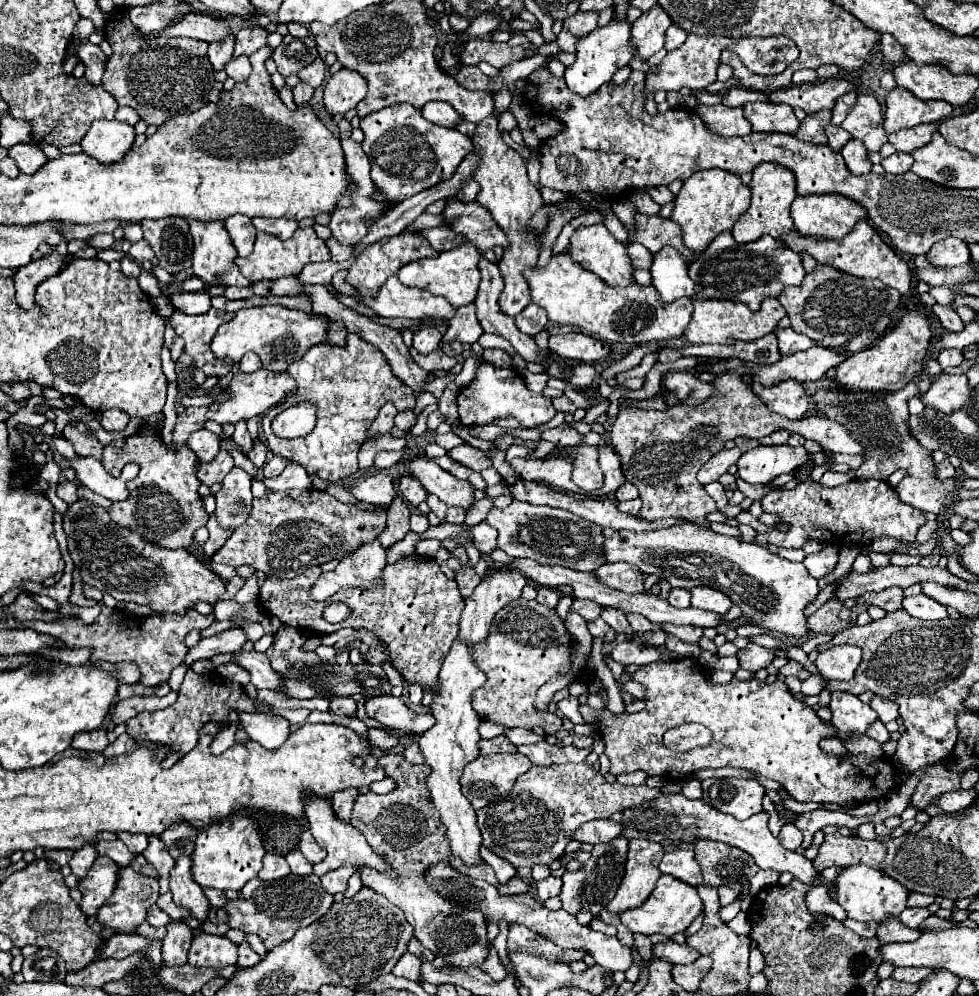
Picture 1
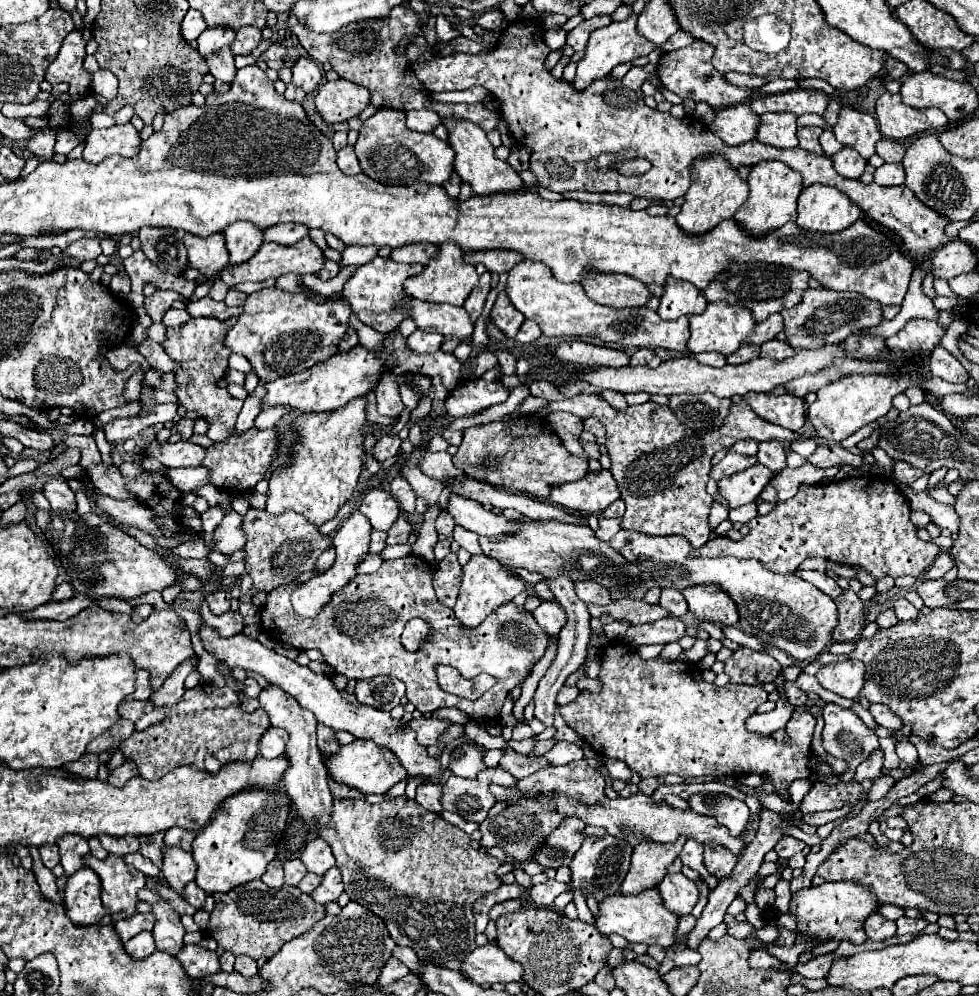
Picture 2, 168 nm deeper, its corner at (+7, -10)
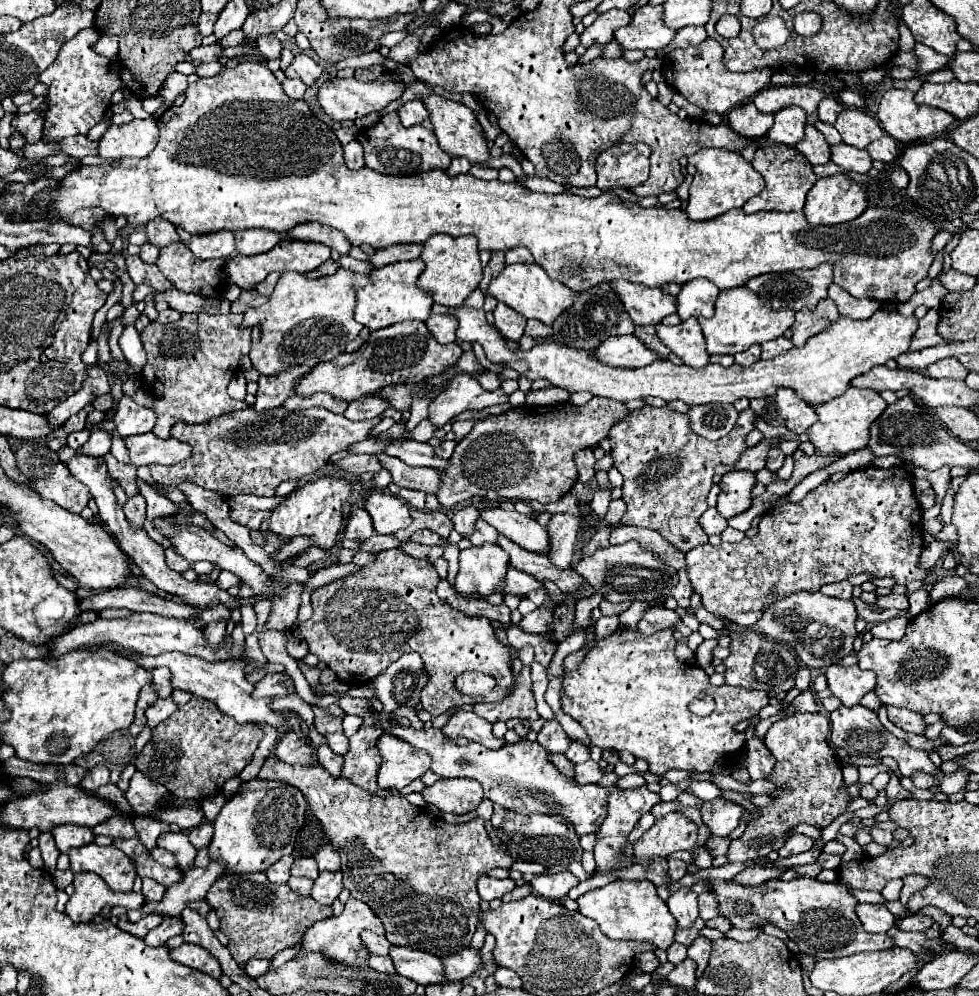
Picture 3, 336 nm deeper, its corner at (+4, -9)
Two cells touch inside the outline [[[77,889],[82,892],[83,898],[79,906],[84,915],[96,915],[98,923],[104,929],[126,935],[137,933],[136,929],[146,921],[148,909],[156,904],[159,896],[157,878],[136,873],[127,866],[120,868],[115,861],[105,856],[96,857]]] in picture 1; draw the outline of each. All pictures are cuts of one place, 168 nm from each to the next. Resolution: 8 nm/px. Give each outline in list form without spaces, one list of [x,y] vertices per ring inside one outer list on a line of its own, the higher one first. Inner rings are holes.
[[[105,856],[96,857],[86,877],[77,887],[82,892],[83,898],[79,906],[84,915],[95,916],[112,896],[118,883],[120,869],[112,859]]]
[[[121,867],[118,883],[112,896],[100,907],[96,919],[104,929],[112,929],[115,934],[136,934],[136,929],[146,921],[148,909],[155,905],[159,896],[159,884],[157,878],[136,873],[126,867]]]

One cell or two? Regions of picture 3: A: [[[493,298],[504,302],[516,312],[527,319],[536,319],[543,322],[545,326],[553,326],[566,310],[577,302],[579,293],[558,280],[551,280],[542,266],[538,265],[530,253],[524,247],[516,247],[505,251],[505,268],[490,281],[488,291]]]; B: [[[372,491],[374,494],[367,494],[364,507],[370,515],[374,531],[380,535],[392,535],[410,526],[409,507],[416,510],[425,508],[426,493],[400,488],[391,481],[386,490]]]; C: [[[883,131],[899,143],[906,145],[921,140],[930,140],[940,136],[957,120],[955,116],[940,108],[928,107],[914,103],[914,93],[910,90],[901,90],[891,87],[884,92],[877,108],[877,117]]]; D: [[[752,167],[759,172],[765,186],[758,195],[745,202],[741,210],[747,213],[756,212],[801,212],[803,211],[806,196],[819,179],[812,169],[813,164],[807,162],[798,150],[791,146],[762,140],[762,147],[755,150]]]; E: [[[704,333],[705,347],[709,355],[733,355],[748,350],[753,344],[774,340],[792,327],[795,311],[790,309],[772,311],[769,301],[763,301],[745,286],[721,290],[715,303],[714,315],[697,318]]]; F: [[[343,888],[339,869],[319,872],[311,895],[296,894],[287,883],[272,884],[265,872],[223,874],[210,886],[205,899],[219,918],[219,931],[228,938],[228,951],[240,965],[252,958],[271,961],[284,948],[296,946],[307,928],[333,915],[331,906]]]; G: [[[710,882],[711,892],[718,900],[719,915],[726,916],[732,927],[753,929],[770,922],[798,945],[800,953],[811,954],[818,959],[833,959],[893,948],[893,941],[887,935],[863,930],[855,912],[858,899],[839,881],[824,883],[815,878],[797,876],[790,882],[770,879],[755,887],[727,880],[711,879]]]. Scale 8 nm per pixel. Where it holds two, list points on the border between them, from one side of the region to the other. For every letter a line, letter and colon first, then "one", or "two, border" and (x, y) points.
A: two, border (534, 261), (519, 262), (505, 265)
B: two, border (386, 490), (400, 497), (409, 506)
C: one
D: one
E: one
F: two, border (311, 894), (319, 903), (330, 906)
G: one

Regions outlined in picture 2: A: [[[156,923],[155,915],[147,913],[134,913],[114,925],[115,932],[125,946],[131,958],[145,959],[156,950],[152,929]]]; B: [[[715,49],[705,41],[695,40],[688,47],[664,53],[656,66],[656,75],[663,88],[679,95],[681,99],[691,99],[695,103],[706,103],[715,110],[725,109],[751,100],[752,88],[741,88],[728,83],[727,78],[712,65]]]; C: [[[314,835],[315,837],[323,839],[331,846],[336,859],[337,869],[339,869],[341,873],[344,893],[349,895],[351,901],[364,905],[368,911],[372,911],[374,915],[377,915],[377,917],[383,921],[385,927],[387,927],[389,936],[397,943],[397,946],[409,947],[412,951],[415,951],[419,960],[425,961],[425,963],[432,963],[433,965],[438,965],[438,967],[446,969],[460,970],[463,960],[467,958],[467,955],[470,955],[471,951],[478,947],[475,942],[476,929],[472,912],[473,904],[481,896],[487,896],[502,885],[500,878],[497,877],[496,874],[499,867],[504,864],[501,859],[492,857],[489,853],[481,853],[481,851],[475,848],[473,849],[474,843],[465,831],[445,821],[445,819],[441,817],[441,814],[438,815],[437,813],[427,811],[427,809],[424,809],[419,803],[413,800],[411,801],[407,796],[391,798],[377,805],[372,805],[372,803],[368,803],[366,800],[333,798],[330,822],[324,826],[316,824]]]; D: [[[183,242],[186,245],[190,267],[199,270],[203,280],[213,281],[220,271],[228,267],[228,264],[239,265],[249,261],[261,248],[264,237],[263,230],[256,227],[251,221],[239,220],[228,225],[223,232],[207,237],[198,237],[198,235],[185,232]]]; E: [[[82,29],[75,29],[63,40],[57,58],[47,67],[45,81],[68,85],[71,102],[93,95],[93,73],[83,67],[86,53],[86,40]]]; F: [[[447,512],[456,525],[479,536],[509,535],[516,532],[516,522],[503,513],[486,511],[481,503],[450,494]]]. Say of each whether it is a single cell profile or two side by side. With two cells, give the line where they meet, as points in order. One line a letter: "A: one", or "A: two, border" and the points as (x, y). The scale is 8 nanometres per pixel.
A: two, border (151, 931), (143, 930), (132, 936), (124, 944)
B: one
C: one
D: two, border (223, 232), (226, 249), (229, 253), (229, 263)
E: one
F: one

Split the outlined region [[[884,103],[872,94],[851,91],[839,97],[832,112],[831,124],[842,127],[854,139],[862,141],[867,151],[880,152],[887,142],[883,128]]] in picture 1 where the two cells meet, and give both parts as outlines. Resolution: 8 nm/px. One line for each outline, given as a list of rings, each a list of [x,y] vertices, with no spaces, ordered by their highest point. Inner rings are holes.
[[[851,91],[843,95],[843,97],[839,97],[839,99],[837,99],[834,109],[831,110],[831,124],[839,126],[842,121],[844,121],[844,118],[847,117],[850,109],[854,107],[856,98],[858,98],[858,94],[856,94],[855,91]]]
[[[858,94],[854,107],[839,125],[854,139],[862,141],[867,151],[880,152],[887,142],[886,130],[883,128],[884,103],[872,94]]]

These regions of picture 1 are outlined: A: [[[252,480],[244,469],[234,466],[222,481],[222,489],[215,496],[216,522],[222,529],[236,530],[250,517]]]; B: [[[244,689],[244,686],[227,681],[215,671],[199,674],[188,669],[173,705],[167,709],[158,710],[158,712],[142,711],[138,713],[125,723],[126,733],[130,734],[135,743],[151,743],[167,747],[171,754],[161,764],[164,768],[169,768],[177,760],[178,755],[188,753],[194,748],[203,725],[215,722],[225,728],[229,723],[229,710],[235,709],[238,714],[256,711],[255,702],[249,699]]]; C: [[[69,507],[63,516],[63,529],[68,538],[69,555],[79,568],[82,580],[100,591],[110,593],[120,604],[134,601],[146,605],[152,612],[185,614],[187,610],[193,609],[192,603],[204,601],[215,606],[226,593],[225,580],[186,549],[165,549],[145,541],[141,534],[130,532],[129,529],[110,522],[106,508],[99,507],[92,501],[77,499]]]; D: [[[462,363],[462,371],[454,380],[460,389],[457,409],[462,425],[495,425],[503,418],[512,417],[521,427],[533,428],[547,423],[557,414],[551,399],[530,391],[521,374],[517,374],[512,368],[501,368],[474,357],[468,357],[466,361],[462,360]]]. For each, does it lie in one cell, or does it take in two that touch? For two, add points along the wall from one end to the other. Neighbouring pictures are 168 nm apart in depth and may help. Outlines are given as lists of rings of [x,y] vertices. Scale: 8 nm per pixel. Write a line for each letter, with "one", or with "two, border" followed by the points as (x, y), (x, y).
A: one
B: one
C: one
D: two, border (484, 362), (477, 369), (470, 383), (460, 390)

